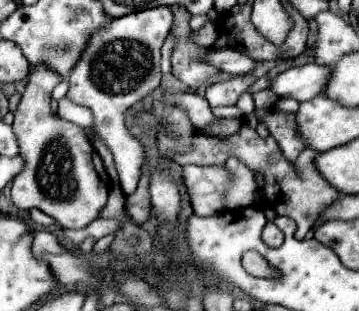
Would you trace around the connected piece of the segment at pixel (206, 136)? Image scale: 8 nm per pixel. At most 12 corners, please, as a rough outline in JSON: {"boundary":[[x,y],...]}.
{"boundary":[[246,121],[196,129],[176,165],[224,165],[236,157],[296,239],[340,193],[314,167],[316,151],[288,161]]}

